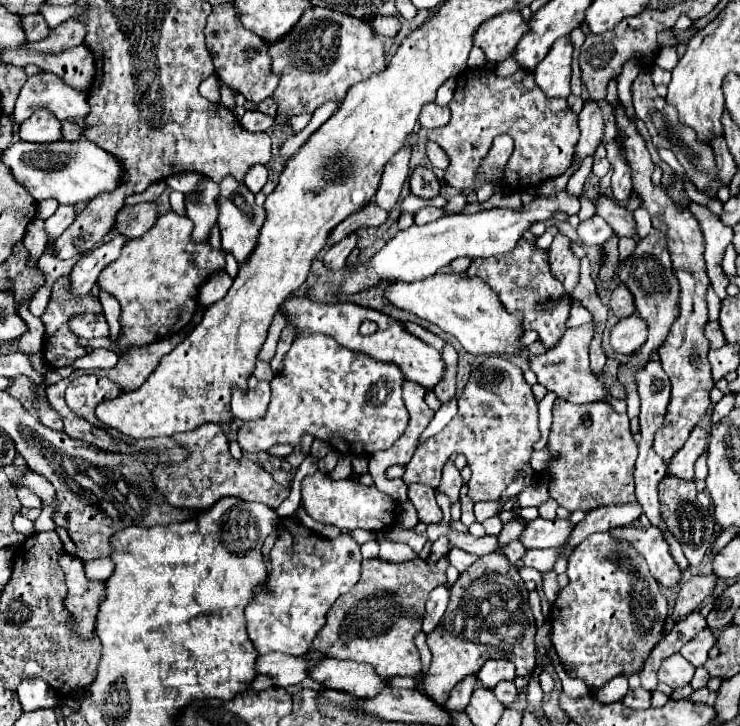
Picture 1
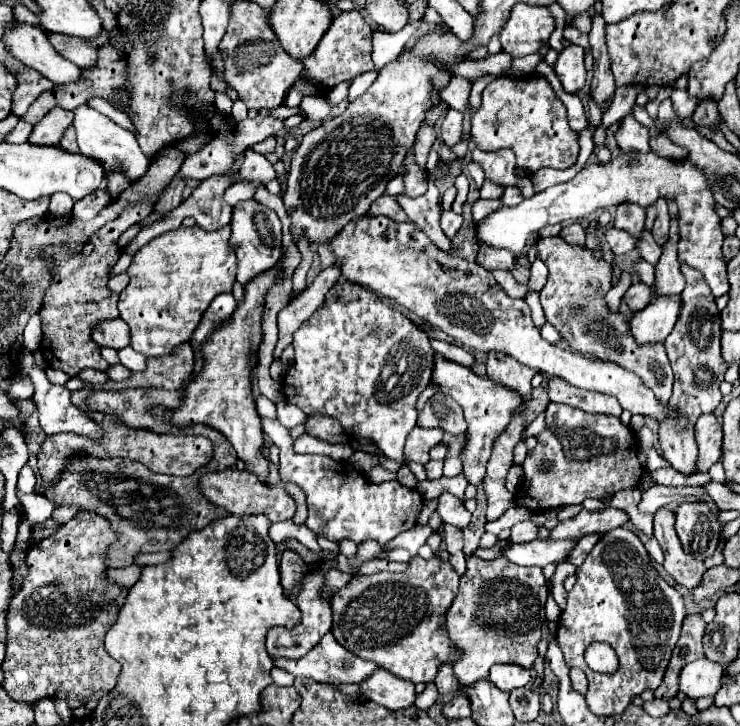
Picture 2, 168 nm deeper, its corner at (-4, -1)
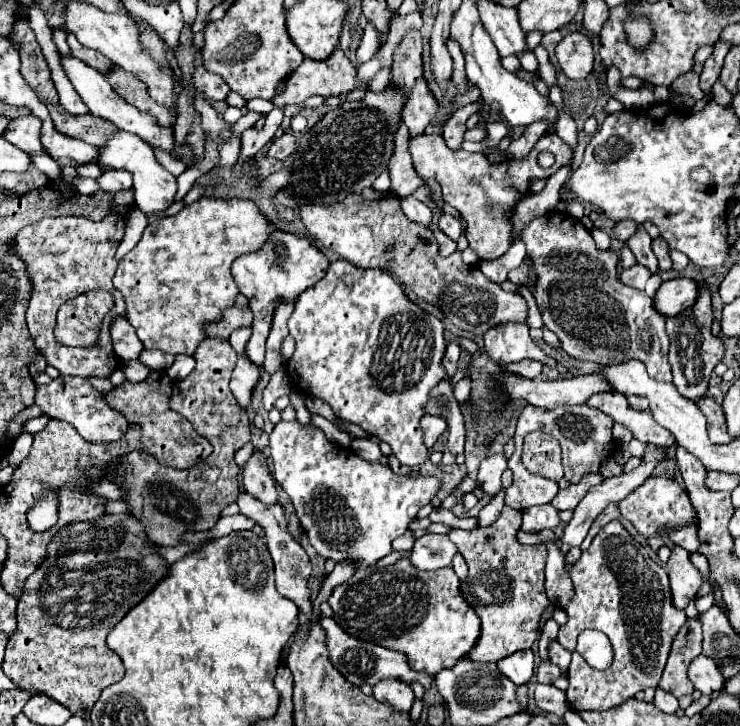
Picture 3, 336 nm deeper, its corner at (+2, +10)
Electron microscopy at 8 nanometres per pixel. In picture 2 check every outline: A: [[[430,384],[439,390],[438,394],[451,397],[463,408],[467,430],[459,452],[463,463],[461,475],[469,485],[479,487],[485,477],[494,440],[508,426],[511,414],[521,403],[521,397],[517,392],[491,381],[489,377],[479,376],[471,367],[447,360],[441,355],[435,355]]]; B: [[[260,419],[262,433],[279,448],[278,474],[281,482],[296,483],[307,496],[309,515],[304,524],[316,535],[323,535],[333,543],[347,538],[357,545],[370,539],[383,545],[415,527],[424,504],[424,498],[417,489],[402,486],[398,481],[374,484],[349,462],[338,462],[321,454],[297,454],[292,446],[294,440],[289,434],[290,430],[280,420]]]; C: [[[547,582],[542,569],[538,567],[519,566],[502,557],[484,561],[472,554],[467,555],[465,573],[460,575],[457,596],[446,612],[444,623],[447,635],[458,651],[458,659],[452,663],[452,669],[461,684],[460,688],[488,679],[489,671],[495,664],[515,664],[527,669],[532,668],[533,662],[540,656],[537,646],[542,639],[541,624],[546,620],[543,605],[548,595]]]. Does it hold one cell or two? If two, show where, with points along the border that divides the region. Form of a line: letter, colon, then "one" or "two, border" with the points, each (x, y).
A: one
B: one
C: one

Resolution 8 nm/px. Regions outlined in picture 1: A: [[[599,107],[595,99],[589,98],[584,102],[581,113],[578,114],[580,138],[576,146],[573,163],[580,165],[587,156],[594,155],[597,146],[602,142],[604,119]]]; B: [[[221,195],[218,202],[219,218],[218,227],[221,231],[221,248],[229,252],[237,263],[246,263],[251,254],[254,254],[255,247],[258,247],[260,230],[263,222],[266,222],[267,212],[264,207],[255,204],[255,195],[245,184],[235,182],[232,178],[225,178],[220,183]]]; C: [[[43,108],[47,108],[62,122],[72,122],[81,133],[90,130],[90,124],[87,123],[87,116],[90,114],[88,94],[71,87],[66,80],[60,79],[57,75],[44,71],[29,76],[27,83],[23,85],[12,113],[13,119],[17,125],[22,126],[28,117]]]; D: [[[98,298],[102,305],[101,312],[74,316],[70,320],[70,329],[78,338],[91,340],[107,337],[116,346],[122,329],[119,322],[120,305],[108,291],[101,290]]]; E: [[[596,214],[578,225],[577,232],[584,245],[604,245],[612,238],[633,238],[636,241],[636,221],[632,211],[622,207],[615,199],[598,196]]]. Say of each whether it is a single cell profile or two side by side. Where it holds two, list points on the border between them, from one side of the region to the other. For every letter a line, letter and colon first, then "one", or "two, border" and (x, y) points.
A: one
B: one
C: one
D: two, border (101, 312), (109, 328), (109, 337)
E: two, border (595, 214), (598, 214), (606, 222), (616, 236)

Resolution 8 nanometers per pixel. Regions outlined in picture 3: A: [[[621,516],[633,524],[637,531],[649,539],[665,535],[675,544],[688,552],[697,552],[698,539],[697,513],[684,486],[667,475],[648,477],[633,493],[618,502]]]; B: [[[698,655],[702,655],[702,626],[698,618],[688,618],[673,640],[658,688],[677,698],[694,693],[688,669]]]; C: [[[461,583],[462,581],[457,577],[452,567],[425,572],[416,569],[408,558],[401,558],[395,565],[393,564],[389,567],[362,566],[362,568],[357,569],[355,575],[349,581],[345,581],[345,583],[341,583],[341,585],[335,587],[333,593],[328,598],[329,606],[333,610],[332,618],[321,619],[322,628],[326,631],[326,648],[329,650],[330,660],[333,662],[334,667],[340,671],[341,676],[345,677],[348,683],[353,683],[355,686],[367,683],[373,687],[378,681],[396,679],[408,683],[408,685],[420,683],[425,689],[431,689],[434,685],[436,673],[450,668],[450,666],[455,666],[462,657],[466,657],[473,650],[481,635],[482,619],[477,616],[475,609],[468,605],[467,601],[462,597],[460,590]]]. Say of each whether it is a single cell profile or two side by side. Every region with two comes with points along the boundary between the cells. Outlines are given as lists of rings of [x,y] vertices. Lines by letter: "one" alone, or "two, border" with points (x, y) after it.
A: two, border (696, 523), (690, 522), (687, 525), (682, 525), (668, 535)
B: one
C: two, border (331, 618), (347, 633), (357, 638), (402, 652), (408, 663), (417, 671), (435, 674)

